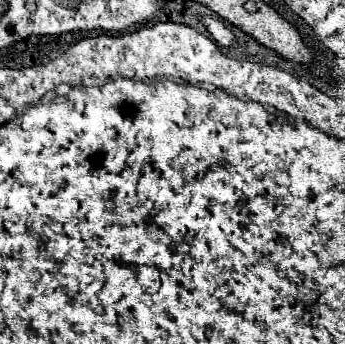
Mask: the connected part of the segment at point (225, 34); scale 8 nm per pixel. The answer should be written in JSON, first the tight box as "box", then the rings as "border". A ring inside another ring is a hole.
{"box":[206,19,234,47],"border":[[[206,19],[206,27],[208,27],[210,35],[214,37],[214,41],[216,41],[218,45],[228,47],[228,45],[234,41],[232,31],[230,31],[230,29],[228,29],[222,21],[216,21],[216,19]]]}

